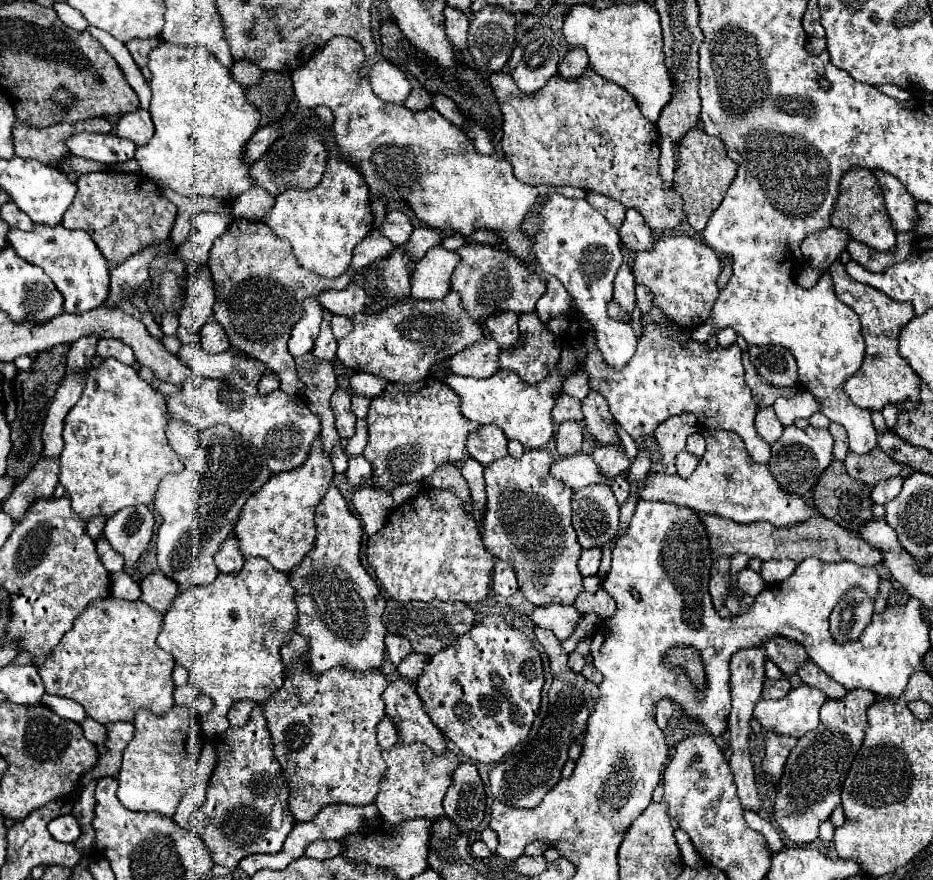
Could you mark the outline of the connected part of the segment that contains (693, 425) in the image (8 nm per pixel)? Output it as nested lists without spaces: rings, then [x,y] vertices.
[[[683,413],[663,421],[655,429],[655,443],[661,453],[661,465],[667,467],[675,461],[677,453],[686,446],[687,435],[697,431],[697,419],[691,413]]]

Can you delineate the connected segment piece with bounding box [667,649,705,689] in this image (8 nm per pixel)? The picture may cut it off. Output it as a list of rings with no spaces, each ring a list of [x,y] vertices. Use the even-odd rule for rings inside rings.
[[[675,649],[675,653],[671,653],[671,657],[667,657],[667,663],[671,663],[671,665],[683,665],[687,675],[691,677],[693,685],[697,689],[703,689],[705,673],[703,673],[701,657],[699,657],[699,653],[695,653],[695,649]]]

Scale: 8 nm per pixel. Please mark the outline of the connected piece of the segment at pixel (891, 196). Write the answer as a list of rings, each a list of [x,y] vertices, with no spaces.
[[[875,169],[877,183],[883,191],[885,209],[891,217],[891,225],[897,233],[911,231],[911,225],[915,223],[915,201],[907,193],[907,189],[901,185],[901,181],[881,169]]]

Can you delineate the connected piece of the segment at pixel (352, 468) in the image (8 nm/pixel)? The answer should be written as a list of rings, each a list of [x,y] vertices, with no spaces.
[[[357,455],[357,457],[349,457],[349,469],[345,475],[347,475],[347,481],[357,487],[361,483],[365,485],[371,479],[373,469],[371,469],[371,463],[367,463],[363,455]]]

